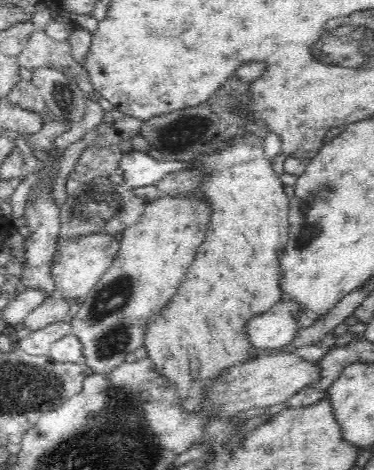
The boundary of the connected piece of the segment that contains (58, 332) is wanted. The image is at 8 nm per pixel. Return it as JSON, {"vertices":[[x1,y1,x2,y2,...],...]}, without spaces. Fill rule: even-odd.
{"vertices":[[56,321,30,332,27,337,18,341,17,347,24,350,28,356,49,356,52,345,70,334,72,334,71,322]]}

